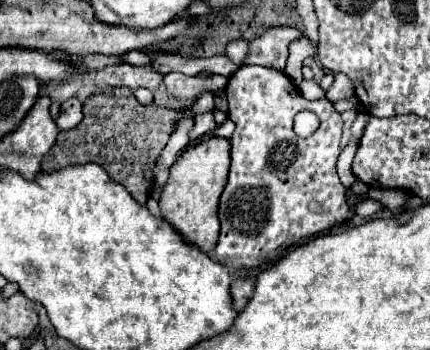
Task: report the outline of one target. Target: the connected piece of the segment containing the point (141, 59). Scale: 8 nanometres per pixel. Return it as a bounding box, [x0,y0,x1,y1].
[121,50,153,66]

